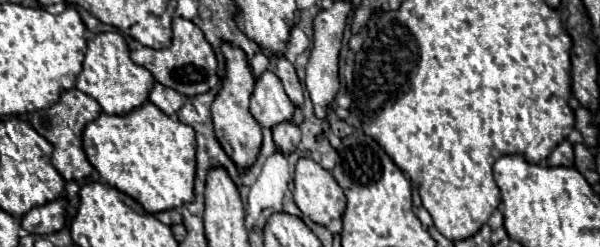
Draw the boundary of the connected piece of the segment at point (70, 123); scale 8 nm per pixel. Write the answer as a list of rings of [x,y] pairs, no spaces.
[[[72,88],[64,92],[60,100],[50,108],[30,114],[30,126],[54,146],[52,166],[62,174],[64,180],[80,180],[92,172],[92,164],[86,160],[86,154],[82,150],[82,130],[90,120],[96,120],[100,112],[102,108],[94,98],[80,92],[78,88]]]

